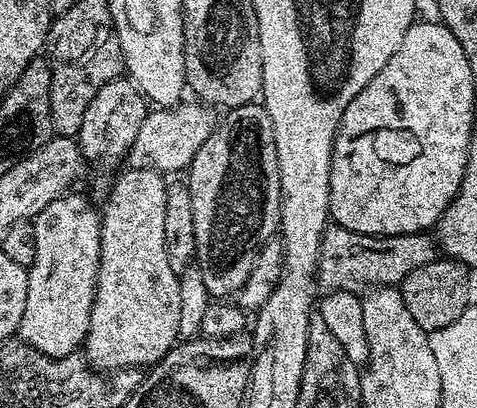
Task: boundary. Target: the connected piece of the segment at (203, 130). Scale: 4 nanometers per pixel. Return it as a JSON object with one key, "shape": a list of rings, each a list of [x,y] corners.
{"shape":[[[178,104],[172,109],[154,108],[143,119],[135,141],[127,154],[128,166],[132,169],[155,169],[160,173],[186,170],[198,153],[199,147],[214,131],[206,110],[202,106]]]}

